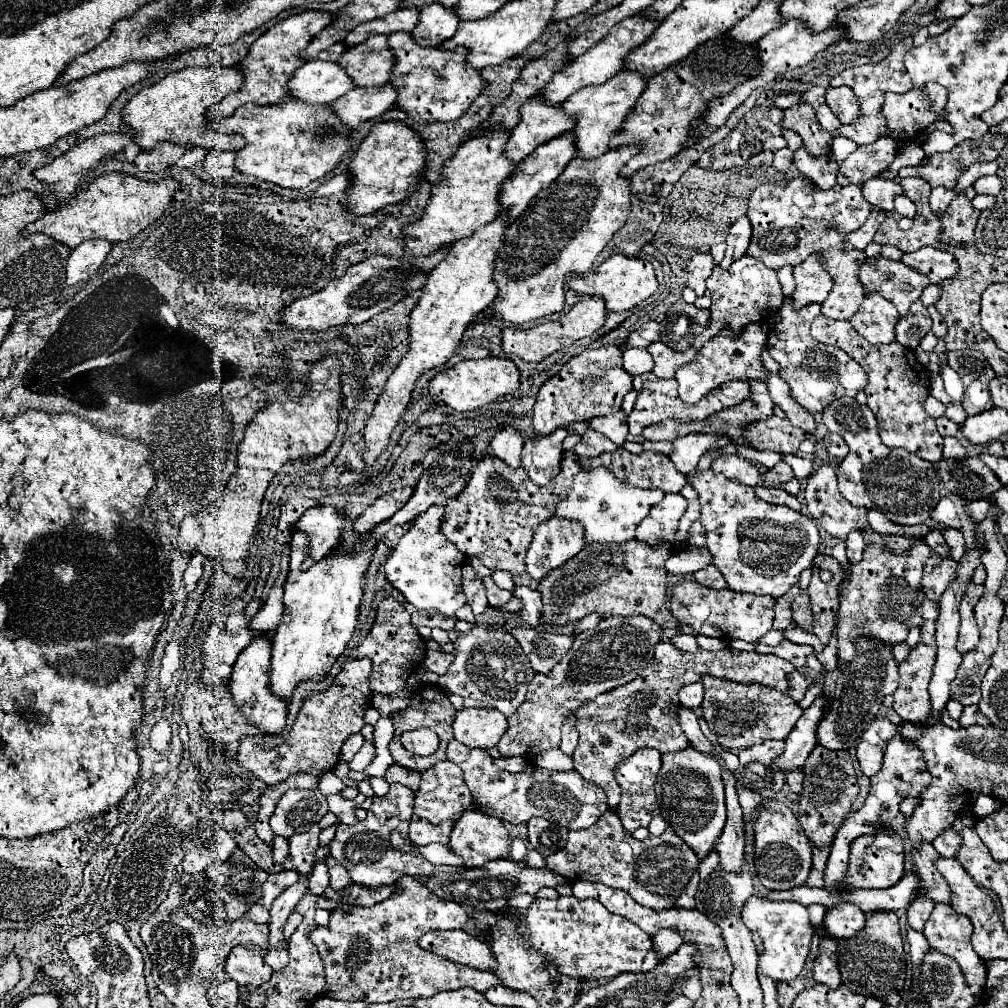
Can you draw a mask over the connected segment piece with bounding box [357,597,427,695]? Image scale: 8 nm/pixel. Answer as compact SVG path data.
M387 597L385 601L379 603L377 607L377 617L375 623L371 627L371 631L367 633L367 637L363 639L363 643L357 647L357 657L369 657L373 671L371 671L371 691L373 693L395 693L399 691L407 677L411 673L415 673L419 669L419 665L425 659L425 641L419 635L417 629L413 629L411 625L411 615L405 611L403 603L399 603L393 597Z

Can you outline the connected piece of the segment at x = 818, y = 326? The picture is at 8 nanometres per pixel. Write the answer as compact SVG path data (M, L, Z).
M823 313L817 315L817 319L811 325L813 339L829 345L841 347L849 357L853 357L865 371L867 371L867 405L873 411L873 415L879 421L879 437L889 447L903 447L909 453L937 463L941 459L943 449L943 437L935 429L935 421L927 417L923 409L923 401L929 395L929 383L931 375L929 371L917 361L913 351L907 351L907 347L899 343L889 345L869 345L853 327L849 321L837 321L829 319Z

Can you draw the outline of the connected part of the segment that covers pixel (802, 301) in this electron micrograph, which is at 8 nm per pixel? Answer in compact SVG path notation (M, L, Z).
M809 255L793 269L793 275L797 283L793 293L797 309L809 303L823 303L833 287L833 277L823 269L823 255Z

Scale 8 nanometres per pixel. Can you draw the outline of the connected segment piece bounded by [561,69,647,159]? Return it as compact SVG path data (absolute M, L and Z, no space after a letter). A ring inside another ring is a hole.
M623 69L607 79L607 83L583 87L583 91L577 91L567 101L563 101L561 107L577 117L577 125L573 129L577 139L577 157L599 157L609 151L609 141L621 131L629 113L633 113L637 99L645 91L645 83L647 79L641 73Z

